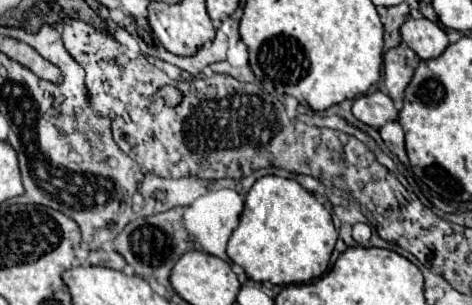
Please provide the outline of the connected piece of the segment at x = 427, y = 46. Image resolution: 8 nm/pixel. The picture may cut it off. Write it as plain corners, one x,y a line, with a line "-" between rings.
408,19
400,27
402,41
424,61
436,59
446,47
448,37
446,33
428,19

